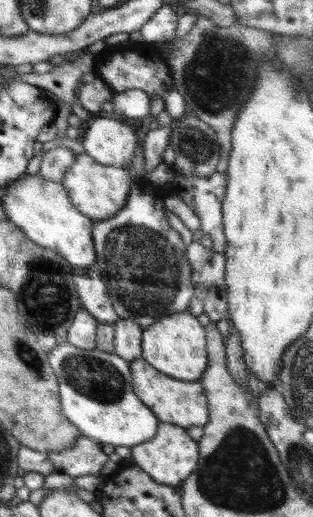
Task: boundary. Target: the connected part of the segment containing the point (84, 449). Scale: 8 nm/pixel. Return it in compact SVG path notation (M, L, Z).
M81 435L72 448L60 452L46 452L55 472L66 478L84 475L100 475L108 455L102 451L102 444Z

